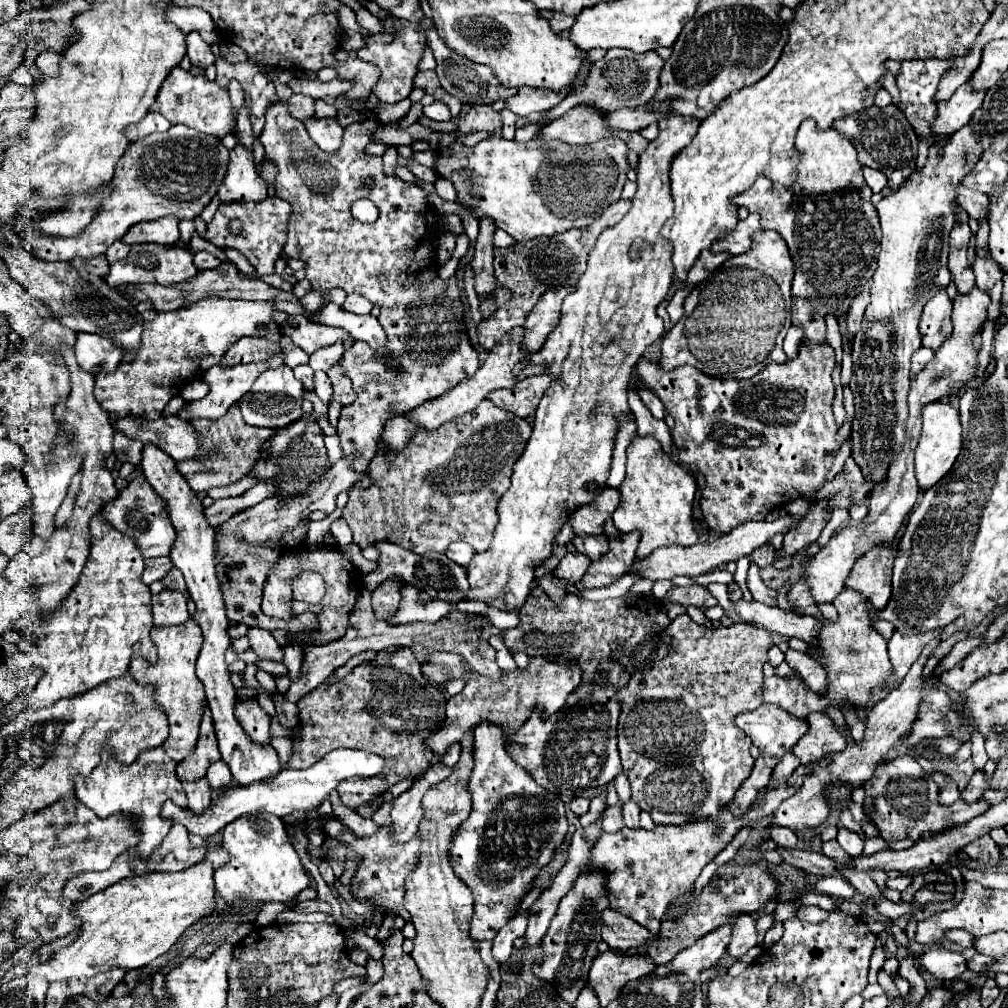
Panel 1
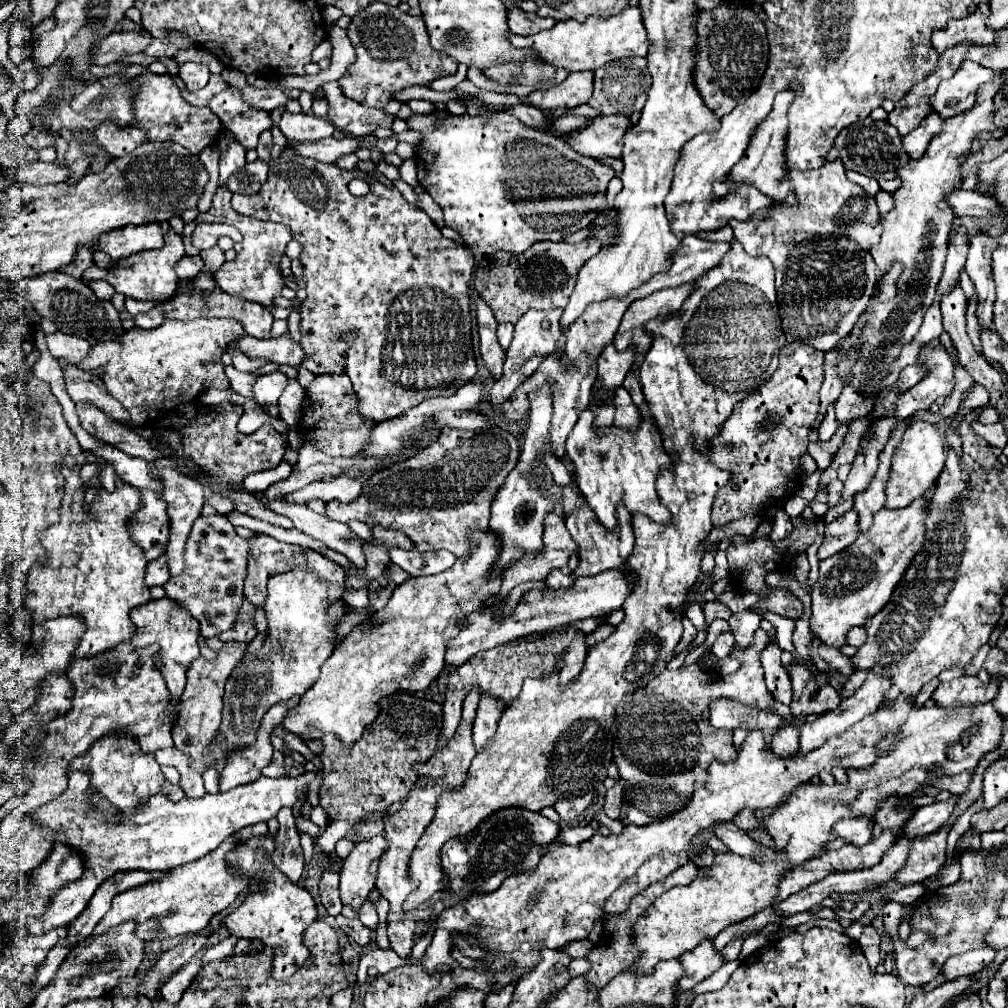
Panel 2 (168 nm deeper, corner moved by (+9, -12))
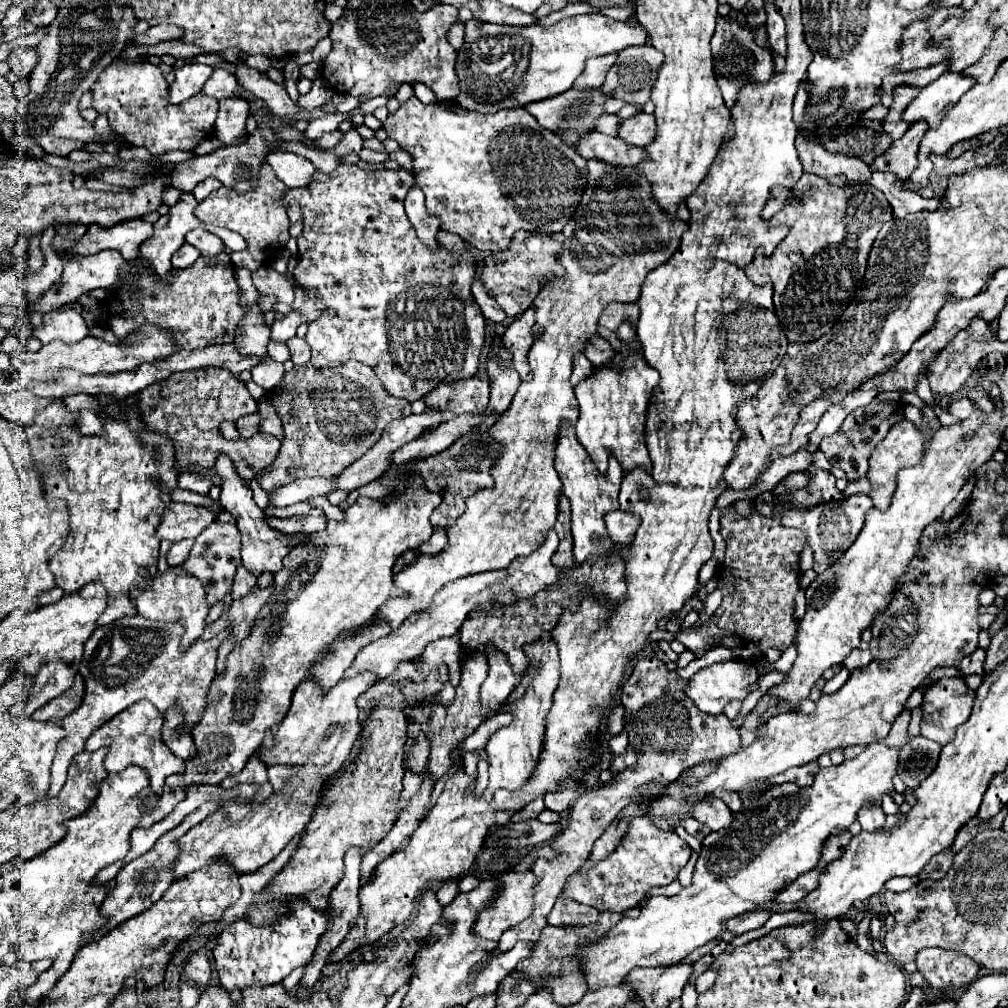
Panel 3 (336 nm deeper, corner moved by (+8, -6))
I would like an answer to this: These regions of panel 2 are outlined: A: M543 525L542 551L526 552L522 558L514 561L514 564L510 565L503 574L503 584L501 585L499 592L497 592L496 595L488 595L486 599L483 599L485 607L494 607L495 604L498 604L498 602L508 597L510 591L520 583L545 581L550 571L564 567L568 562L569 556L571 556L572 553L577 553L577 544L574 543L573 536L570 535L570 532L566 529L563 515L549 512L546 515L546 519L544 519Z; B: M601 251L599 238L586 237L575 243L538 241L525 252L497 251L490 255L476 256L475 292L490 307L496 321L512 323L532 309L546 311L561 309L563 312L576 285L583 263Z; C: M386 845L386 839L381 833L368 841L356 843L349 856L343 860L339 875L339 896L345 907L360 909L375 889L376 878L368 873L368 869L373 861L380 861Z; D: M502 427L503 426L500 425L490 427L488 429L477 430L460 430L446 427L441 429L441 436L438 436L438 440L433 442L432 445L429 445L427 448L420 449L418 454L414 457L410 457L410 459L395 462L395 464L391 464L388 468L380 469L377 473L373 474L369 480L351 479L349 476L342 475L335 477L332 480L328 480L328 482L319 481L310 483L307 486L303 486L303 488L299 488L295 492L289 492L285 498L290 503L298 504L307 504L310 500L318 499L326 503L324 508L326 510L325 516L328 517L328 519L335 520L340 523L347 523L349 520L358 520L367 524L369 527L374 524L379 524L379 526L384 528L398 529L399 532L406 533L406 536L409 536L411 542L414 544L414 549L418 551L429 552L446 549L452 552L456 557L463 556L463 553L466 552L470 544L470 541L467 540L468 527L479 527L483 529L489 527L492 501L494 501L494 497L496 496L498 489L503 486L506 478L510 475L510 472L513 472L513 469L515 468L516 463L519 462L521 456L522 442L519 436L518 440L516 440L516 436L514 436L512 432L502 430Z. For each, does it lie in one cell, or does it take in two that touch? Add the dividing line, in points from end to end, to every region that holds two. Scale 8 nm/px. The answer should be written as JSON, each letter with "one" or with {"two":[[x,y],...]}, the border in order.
{"A":"one","B":"one","C":"one","D":{"two":[[366,480],[358,495],[351,501],[332,499],[325,502]]}}

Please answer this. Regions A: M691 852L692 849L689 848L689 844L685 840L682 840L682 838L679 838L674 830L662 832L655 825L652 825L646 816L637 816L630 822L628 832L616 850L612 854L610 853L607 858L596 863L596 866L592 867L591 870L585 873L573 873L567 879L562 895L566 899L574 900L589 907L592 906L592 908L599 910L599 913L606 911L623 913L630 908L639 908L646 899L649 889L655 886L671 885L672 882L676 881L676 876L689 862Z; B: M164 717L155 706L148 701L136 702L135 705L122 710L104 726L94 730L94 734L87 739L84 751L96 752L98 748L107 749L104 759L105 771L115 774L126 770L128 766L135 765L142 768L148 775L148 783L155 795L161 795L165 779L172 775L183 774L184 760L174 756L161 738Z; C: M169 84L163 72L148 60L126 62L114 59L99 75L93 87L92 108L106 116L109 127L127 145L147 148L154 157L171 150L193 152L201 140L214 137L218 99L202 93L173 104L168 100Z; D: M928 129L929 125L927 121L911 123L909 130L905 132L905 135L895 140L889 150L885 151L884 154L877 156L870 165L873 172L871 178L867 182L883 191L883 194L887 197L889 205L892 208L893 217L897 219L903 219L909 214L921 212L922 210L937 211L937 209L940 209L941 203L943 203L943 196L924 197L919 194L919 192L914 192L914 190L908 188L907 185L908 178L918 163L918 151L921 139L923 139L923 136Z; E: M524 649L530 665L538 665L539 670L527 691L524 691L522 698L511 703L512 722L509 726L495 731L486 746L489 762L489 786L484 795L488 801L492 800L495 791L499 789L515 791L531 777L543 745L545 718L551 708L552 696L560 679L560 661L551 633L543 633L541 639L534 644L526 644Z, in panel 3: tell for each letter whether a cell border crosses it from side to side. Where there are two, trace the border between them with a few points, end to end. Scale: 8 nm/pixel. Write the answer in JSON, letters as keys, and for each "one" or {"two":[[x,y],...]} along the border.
{"A":"one","B":"one","C":"one","D":{"two":[[873,171],[892,172],[906,182]]},"E":"one"}

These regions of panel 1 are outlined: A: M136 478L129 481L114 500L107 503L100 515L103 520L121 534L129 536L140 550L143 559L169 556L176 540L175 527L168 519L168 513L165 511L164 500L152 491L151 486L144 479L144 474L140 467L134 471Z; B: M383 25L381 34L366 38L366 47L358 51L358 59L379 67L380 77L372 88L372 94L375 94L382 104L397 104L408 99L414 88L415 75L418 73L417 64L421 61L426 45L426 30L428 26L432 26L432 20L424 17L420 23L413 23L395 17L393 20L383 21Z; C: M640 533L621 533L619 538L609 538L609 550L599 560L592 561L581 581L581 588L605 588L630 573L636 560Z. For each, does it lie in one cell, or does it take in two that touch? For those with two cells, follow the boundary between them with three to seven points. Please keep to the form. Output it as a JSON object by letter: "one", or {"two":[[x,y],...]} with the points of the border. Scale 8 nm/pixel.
{"A":"one","B":"one","C":"one"}

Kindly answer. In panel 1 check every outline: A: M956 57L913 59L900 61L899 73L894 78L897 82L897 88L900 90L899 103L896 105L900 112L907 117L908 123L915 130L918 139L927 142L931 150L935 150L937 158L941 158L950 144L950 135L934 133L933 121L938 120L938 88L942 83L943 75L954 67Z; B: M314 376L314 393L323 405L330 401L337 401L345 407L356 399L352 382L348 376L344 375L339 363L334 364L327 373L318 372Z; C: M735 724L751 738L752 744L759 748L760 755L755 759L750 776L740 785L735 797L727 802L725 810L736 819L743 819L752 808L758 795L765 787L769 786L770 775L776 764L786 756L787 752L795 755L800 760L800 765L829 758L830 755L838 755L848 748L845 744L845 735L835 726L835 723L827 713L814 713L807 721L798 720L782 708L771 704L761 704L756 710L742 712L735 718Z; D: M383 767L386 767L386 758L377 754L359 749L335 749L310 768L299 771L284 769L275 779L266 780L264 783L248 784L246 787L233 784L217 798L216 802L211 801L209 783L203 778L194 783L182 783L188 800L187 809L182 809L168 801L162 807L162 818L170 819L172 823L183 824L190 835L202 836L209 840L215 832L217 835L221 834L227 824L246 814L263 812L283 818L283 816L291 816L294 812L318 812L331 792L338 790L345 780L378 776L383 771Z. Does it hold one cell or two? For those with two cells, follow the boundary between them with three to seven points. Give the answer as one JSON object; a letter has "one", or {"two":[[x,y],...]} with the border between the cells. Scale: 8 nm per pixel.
{"A":"one","B":{"two":[[327,373],[326,375],[331,382],[332,400]]},"C":{"two":[[805,721],[808,725],[806,734],[790,751]]},"D":{"two":[[212,802],[200,814],[196,814],[188,807]]}}

